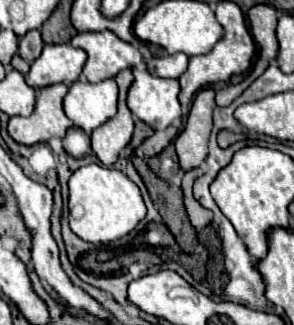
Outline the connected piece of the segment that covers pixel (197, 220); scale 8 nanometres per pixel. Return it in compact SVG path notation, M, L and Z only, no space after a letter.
M193 170L193 172L185 172L183 176L183 194L185 194L185 208L187 208L187 214L189 214L189 220L191 224L195 226L195 230L201 230L205 226L209 226L213 222L213 212L203 208L195 198L193 198L193 180L199 176L197 174L199 170Z

